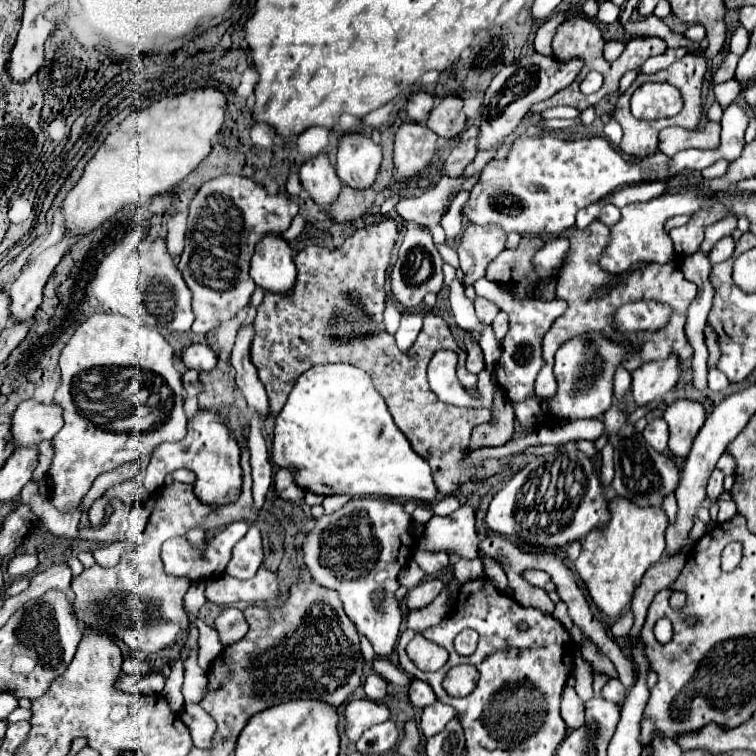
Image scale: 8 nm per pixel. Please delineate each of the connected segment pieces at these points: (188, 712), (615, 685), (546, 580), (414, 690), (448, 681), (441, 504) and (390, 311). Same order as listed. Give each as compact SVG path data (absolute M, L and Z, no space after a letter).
M185 704L181 712L181 720L191 732L193 744L197 748L209 748L209 738L213 736L215 722L203 714L205 710L199 704Z
M609 680L605 686L603 686L603 698L605 700L611 700L611 702L615 702L615 704L621 704L623 700L625 700L625 694L627 694L627 690L625 690L625 686L619 682L619 680Z
M527 570L527 572L525 572L525 580L527 580L529 584L533 584L533 586L543 588L545 592L553 592L553 590L555 590L555 584L551 582L551 578L549 578L547 572L541 572L541 570Z
M413 680L409 684L409 698L411 698L413 706L417 706L417 708L425 708L437 700L433 688L423 680Z
M455 666L445 676L445 690L453 696L465 696L477 686L477 670L473 666Z
M451 494L451 496L445 496L445 498L441 498L433 508L433 512L439 516L447 516L453 513L453 510L460 506L459 498L455 496L455 494Z
M387 296L385 300L385 328L393 334L397 330L397 322L401 318L401 312L397 308L395 302L391 302L391 296Z

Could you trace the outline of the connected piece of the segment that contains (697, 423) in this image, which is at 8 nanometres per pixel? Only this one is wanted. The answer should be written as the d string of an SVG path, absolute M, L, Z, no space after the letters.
M677 400L671 406L667 406L663 418L669 424L669 450L671 450L671 454L685 458L691 450L697 430L705 422L703 404L693 402L693 400Z

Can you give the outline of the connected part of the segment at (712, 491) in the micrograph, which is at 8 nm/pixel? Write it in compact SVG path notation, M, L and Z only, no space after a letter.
M713 470L711 478L709 478L709 484L707 484L707 498L717 502L723 492L725 492L725 488L723 488L723 474L719 470Z

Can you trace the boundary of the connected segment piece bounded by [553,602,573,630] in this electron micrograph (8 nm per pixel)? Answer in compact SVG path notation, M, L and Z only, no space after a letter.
M559 602L557 606L555 606L555 612L553 612L553 616L567 628L567 630L571 630L573 628L573 622L571 622L571 618L569 618L569 614L567 614L567 606L563 604L563 602Z

